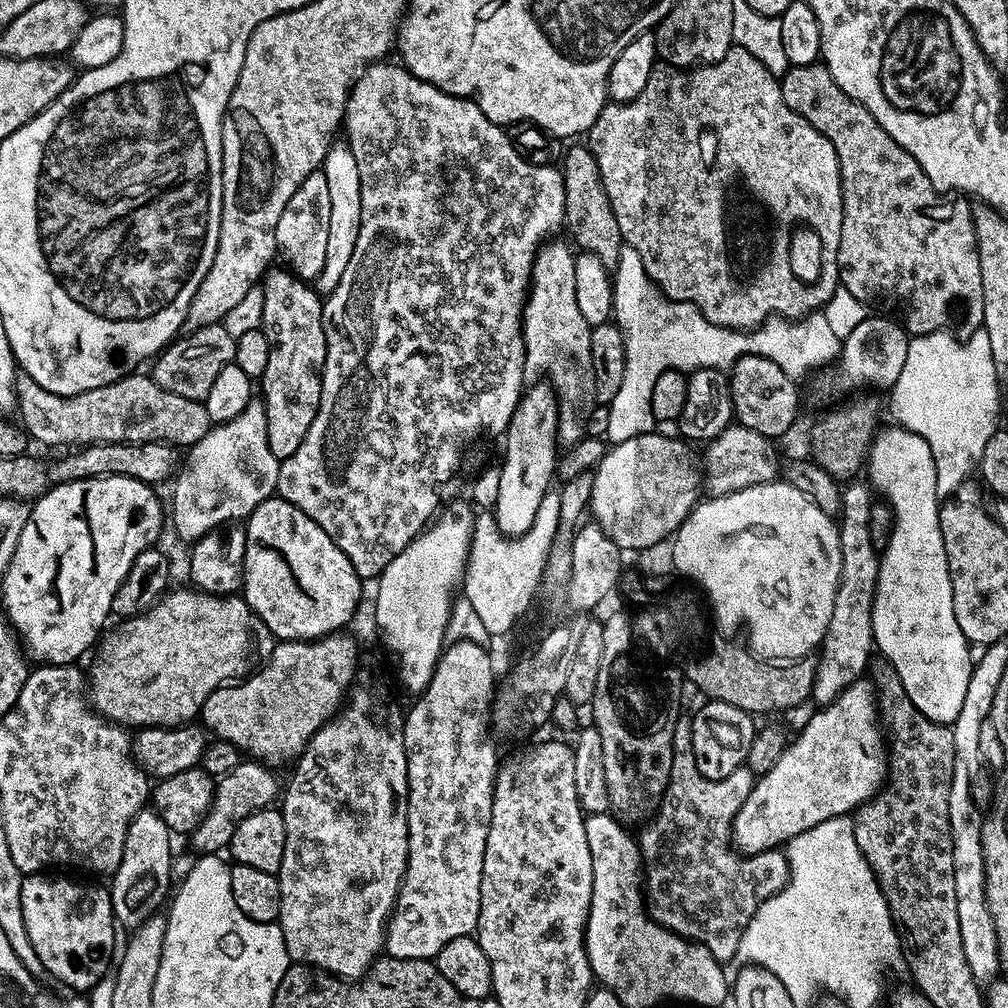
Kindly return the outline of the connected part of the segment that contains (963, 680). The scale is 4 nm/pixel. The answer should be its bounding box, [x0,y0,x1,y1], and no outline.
[866,427,974,726]

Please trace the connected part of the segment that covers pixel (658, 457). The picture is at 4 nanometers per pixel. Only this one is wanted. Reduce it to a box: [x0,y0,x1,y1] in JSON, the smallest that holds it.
[590,431,702,550]

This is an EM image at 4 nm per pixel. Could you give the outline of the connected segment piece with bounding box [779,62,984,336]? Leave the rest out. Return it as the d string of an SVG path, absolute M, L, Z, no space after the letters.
M817 62L806 66L789 67L788 71L779 77L779 81L782 98L786 98L786 106L790 106L790 110L794 110L802 118L806 118L806 122L810 122L810 126L814 126L814 130L818 130L823 136L830 138L830 142L838 154L844 213L842 214L842 234L840 235L836 261L840 263L840 284L842 287L850 294L854 294L854 298L858 298L866 306L884 304L885 310L893 312L905 324L901 325L912 336L925 336L931 332L938 332L947 328L952 330L961 328L964 334L981 331L984 322L982 266L978 266L976 235L972 225L972 208L964 204L940 204L941 193L937 192L935 186L932 185L930 178L922 170L922 166L918 166L916 159L906 150L902 150L902 146L898 146L898 142L894 142L894 138L890 138L890 134L886 134L886 130L882 130L882 126L878 126L878 122L874 118L874 114L870 114L870 110L866 110L857 100L851 100L846 95L838 86L838 82L834 82L830 70L824 67L823 63Z

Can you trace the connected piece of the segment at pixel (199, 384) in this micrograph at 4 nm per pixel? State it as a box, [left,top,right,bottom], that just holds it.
[151,323,236,402]

